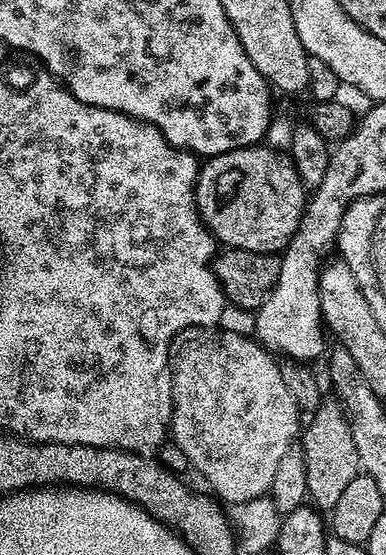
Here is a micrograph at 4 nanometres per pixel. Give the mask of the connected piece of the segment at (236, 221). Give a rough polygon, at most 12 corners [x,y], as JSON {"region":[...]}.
{"region":[[211,155],[196,211],[221,247],[275,255],[304,215],[291,157]]}

